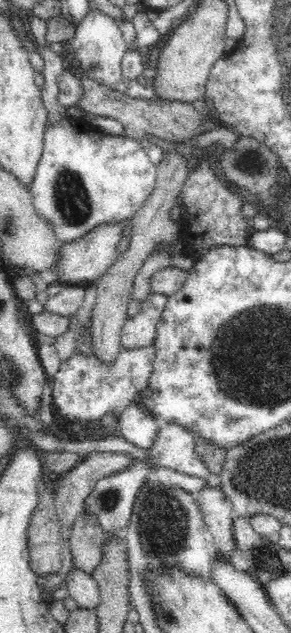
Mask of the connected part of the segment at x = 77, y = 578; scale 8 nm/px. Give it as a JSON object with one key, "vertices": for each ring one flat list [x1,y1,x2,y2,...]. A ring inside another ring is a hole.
{"vertices":[[82,568,68,569,65,575,65,582,70,596,78,607,83,609,96,609,100,604,99,585,96,580,82,570]]}

